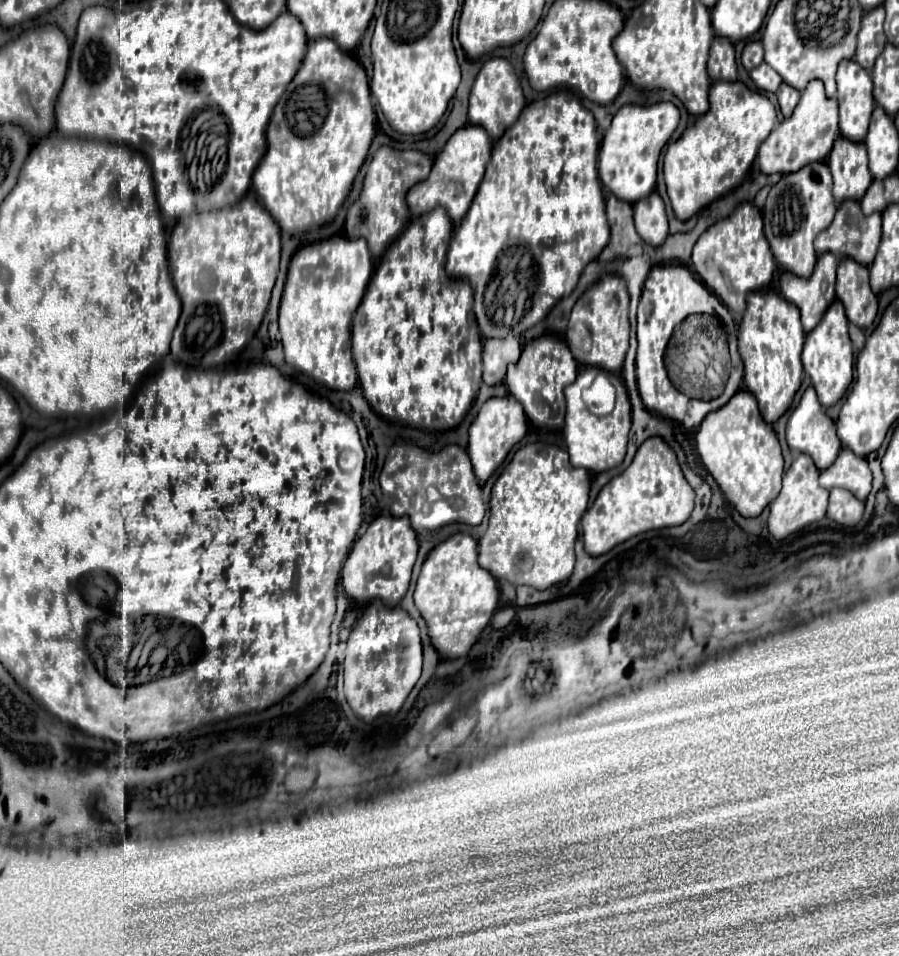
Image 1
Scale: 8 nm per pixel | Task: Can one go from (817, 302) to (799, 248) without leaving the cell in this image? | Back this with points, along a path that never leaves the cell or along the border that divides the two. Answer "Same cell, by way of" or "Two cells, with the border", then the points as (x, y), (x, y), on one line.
Two cells, with the border (782, 271), (791, 271), (791, 274), (799, 275), (801, 278), (810, 278), (812, 276), (812, 271), (814, 271), (815, 269), (818, 260), (818, 255)

